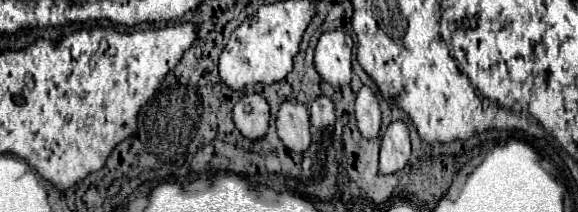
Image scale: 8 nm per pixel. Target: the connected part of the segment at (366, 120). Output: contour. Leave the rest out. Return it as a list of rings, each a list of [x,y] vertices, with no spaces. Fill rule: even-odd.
[[[362,88],[356,96],[356,122],[366,140],[376,140],[380,132],[380,106],[370,88]]]

